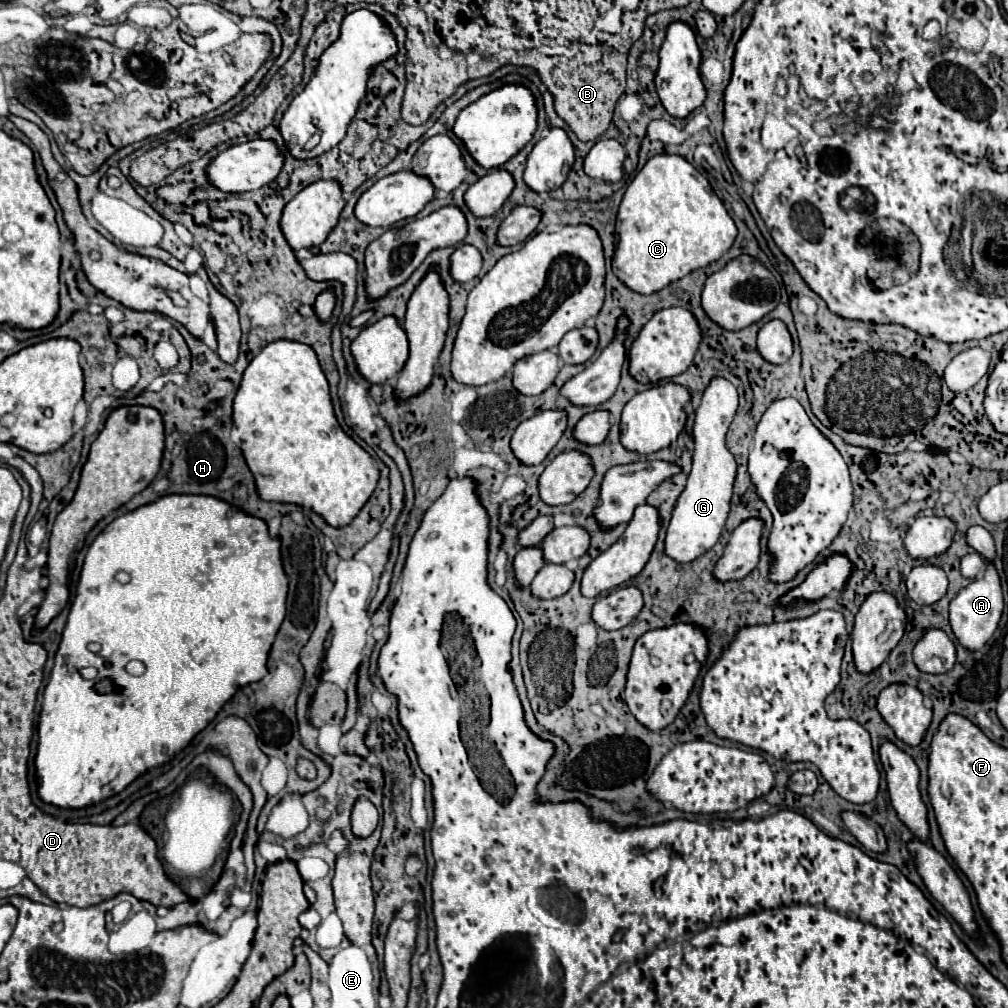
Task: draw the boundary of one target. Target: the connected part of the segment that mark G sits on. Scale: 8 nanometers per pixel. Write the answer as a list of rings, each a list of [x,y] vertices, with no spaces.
[[[714,377],[704,391],[702,403],[696,411],[694,421],[694,463],[688,477],[686,489],[678,497],[678,503],[672,513],[670,527],[666,531],[666,555],[678,563],[696,561],[702,553],[710,551],[724,529],[724,523],[730,513],[730,497],[736,479],[736,461],[730,449],[726,447],[726,431],[738,409],[736,387],[722,379]]]

